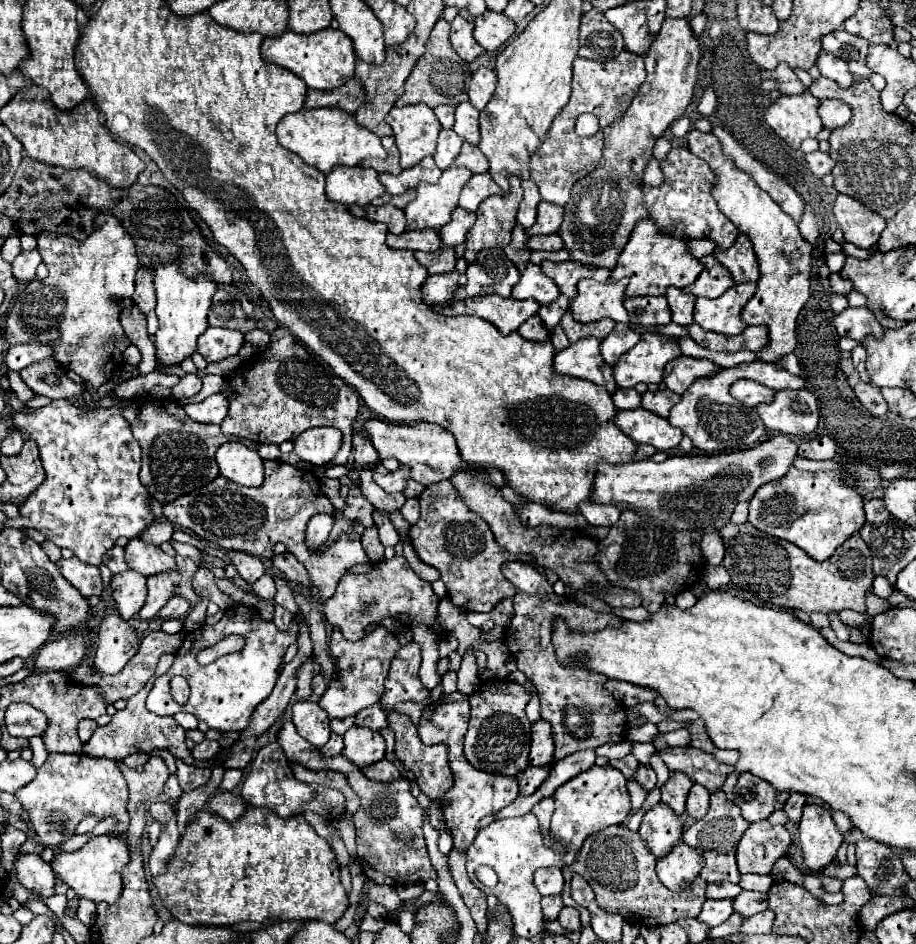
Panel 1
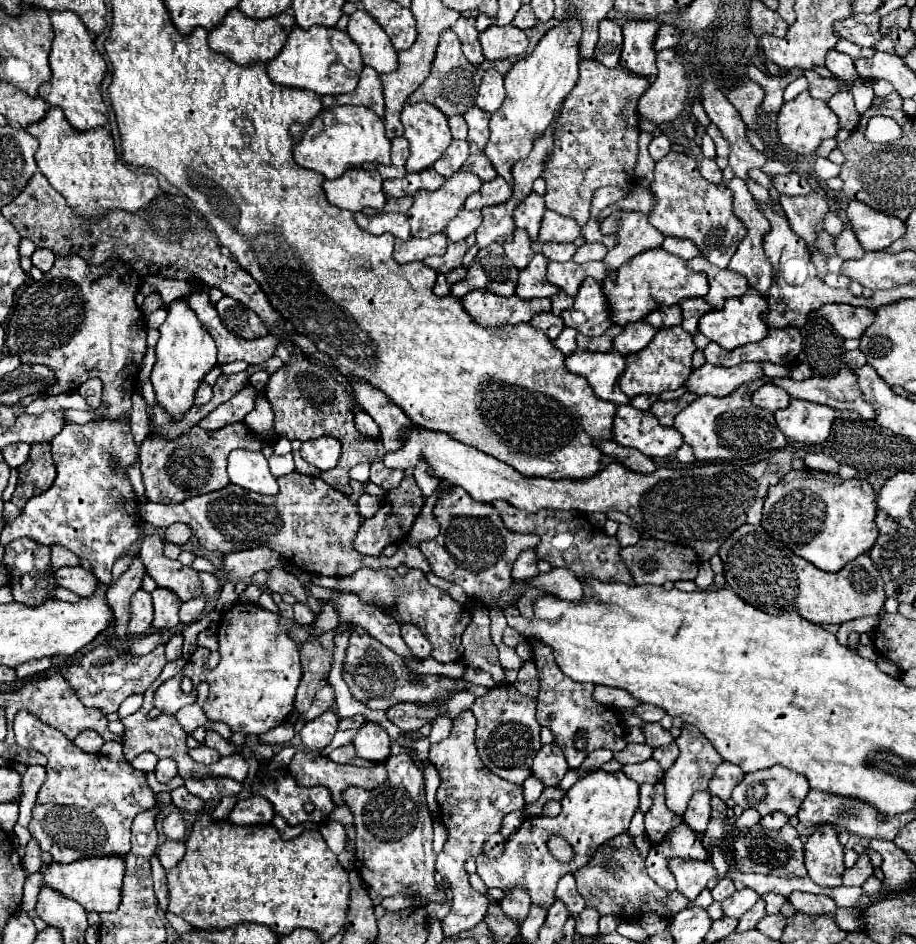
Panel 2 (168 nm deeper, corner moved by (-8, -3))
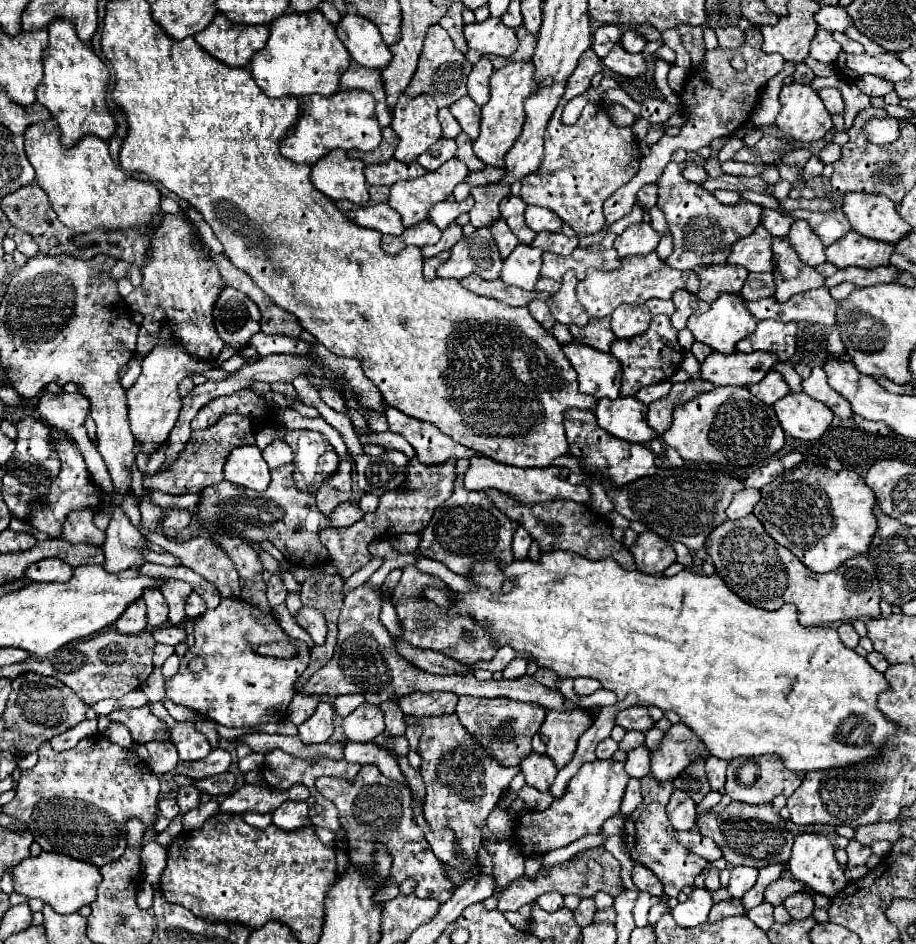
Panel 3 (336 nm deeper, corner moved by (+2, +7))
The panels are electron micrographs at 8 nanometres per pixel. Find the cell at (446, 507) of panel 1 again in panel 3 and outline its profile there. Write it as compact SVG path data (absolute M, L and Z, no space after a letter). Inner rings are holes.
M463 477L455 479L455 489L451 497L433 513L431 523L419 533L417 551L423 557L431 557L447 565L453 573L471 577L471 569L479 561L495 559L501 569L513 563L511 539L517 531L517 521L511 521L499 509L495 509L493 501L483 491L467 491L463 489Z

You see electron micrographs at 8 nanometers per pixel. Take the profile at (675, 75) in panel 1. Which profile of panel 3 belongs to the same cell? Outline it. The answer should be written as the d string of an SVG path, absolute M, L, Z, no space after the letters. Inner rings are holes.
M645 221L629 225L621 235L615 237L615 251L617 255L629 257L629 255L647 255L657 249L659 235L653 231L653 227Z

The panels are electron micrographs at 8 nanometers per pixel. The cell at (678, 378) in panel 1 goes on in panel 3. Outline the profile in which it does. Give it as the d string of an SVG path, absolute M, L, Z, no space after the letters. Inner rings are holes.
M753 351L753 353L711 353L701 363L701 379L711 381L713 385L751 385L765 377L771 365L777 361L775 355Z

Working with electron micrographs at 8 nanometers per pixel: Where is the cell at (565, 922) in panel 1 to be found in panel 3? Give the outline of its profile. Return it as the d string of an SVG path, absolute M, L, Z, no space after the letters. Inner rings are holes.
M581 899L579 907L573 911L575 921L579 927L587 927L593 923L593 915L595 915L595 901L593 899Z

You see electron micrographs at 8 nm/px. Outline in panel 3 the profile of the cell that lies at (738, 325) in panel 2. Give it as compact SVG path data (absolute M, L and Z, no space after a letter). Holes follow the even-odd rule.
M719 293L719 297L711 303L709 311L701 315L691 315L687 329L695 335L697 341L709 345L713 351L719 353L733 353L735 343L749 337L757 327L757 319L747 309L747 301L739 293Z

